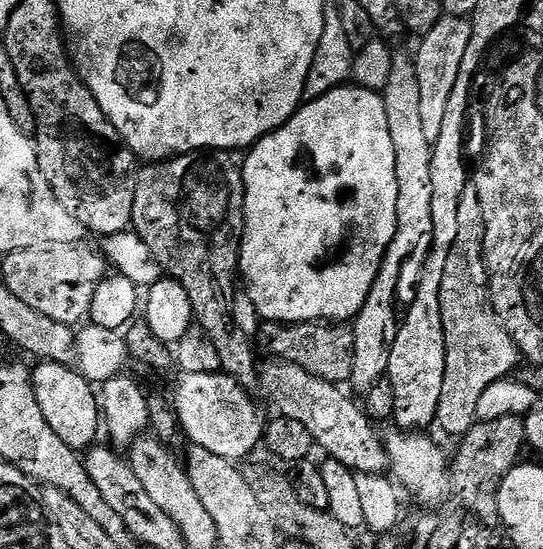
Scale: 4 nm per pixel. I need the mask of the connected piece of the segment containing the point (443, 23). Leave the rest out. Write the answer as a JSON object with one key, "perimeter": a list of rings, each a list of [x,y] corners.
{"perimeter":[[[443,17],[421,40],[421,48],[415,54],[417,76],[419,77],[419,101],[423,120],[423,129],[427,141],[436,142],[443,129],[443,117],[447,114],[447,101],[451,101],[451,89],[459,81],[459,69],[463,65],[463,53],[473,36],[473,25],[465,17]]]}

